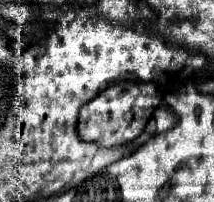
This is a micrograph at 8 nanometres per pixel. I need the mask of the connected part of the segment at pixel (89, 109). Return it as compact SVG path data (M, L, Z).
M123 84L109 86L81 108L79 124L77 124L79 138L85 142L97 142L101 148L123 146L127 142L133 142L145 130L145 124L149 122L159 102L161 102L161 94L155 84L141 84L137 90L127 88Z

